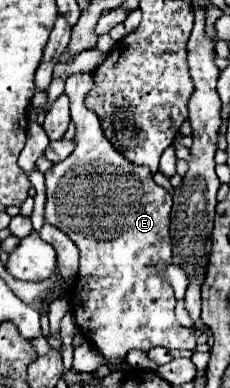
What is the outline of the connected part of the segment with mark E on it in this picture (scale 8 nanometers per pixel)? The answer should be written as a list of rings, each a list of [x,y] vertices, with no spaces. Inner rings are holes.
[[[75,73],[65,81],[65,93],[69,97],[71,121],[75,123],[75,151],[61,163],[53,165],[45,173],[47,207],[45,221],[57,225],[79,247],[79,279],[73,285],[69,303],[77,319],[79,331],[89,339],[97,351],[107,359],[111,371],[121,371],[125,355],[131,349],[149,351],[155,345],[167,349],[195,349],[195,333],[185,329],[175,319],[175,297],[169,283],[163,281],[163,271],[171,263],[171,237],[169,237],[169,213],[171,195],[159,187],[149,169],[125,161],[121,153],[105,141],[101,133],[99,117],[85,107],[85,95],[93,87],[91,73]]]

